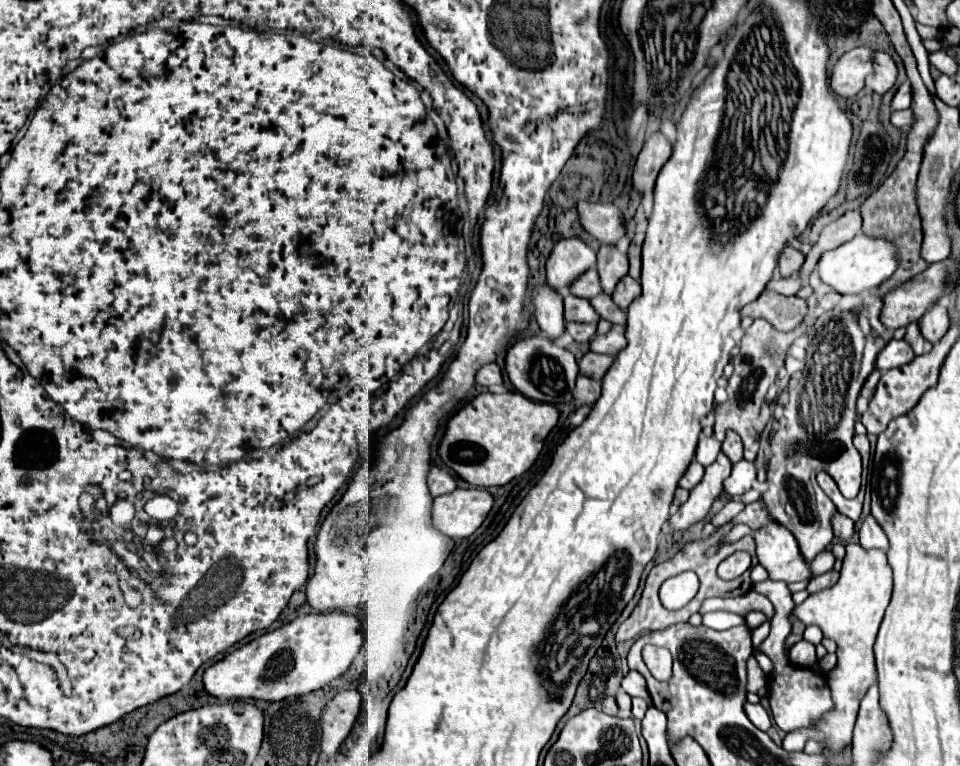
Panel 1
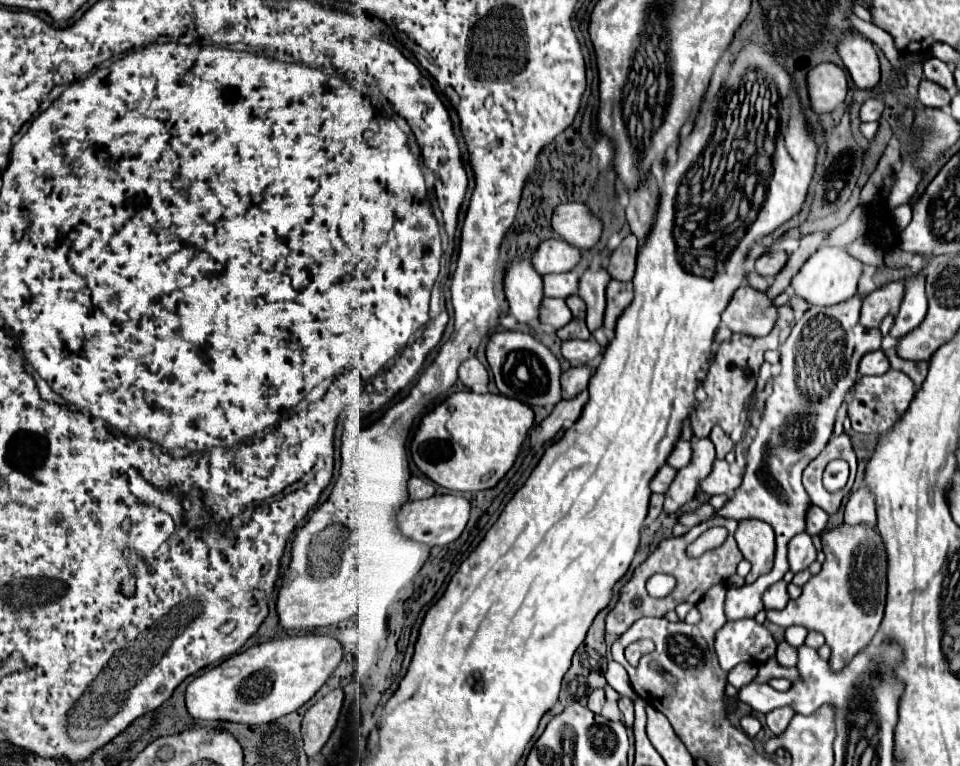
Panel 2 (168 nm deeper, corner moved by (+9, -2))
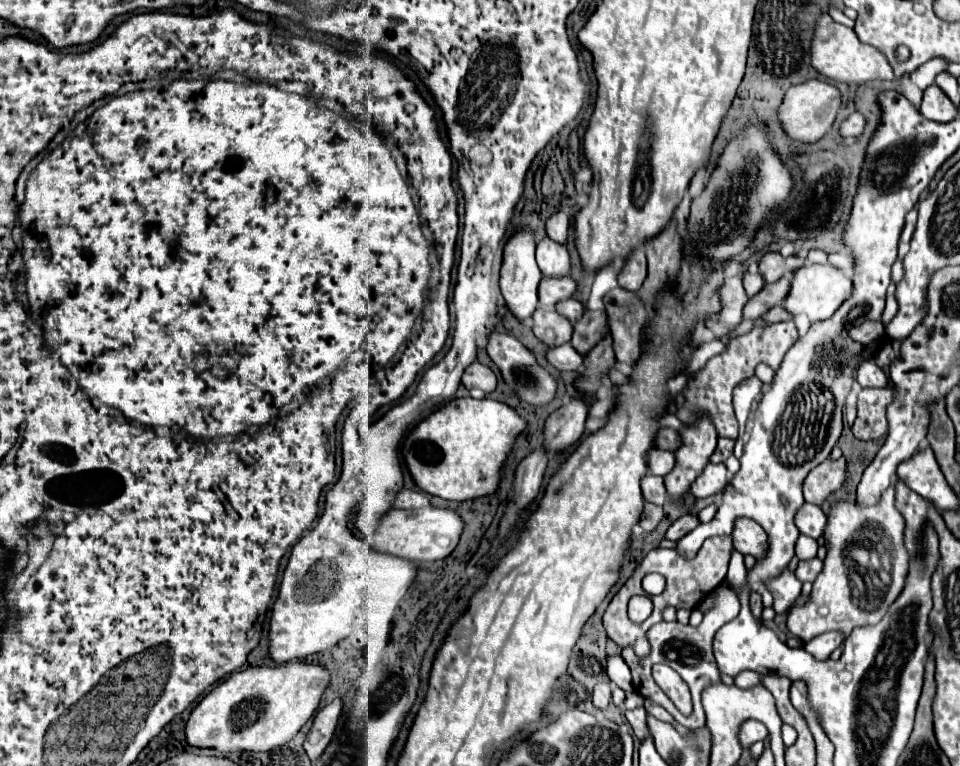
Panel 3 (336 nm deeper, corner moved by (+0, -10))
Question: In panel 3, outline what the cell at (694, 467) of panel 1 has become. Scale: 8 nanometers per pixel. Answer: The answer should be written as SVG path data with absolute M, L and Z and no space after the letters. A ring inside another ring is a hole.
M648 474L642 480L642 492L644 492L644 500L662 506L666 502L666 486L664 486L664 478L662 476L654 476Z

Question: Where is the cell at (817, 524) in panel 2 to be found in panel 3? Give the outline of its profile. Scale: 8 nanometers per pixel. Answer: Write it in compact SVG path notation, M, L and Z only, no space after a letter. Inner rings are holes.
M804 504L796 514L796 526L800 528L800 532L814 540L818 540L824 534L826 522L828 522L826 514L816 504Z

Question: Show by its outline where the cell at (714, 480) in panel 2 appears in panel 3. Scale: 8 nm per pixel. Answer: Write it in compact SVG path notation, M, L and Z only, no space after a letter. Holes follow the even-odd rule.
M708 464L708 468L704 468L704 472L692 484L692 494L696 498L718 496L726 490L730 480L732 474L728 472L728 468L724 468L724 464Z

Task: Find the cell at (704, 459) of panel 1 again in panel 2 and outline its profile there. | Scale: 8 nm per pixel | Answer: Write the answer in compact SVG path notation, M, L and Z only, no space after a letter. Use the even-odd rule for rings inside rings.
M677 440L675 448L671 450L671 456L667 458L667 464L679 470L679 468L687 466L689 460L691 460L691 444L685 440Z

